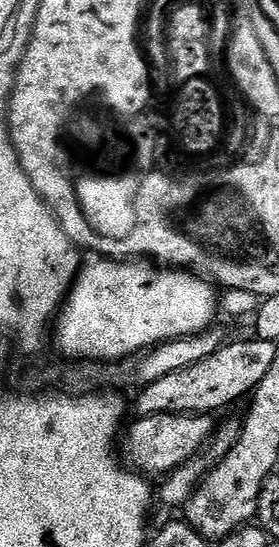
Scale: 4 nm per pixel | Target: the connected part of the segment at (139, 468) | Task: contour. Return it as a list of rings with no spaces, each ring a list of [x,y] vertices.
[[[153,413],[147,417],[139,416],[137,420],[129,422],[130,430],[128,425],[120,441],[120,453],[131,470],[150,479],[169,475],[195,460],[216,432],[215,418],[201,413]]]

